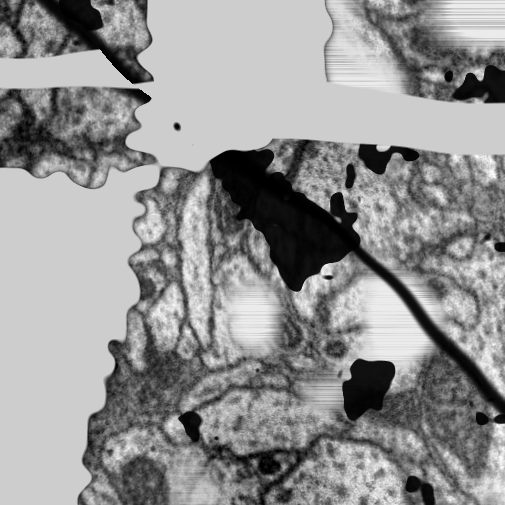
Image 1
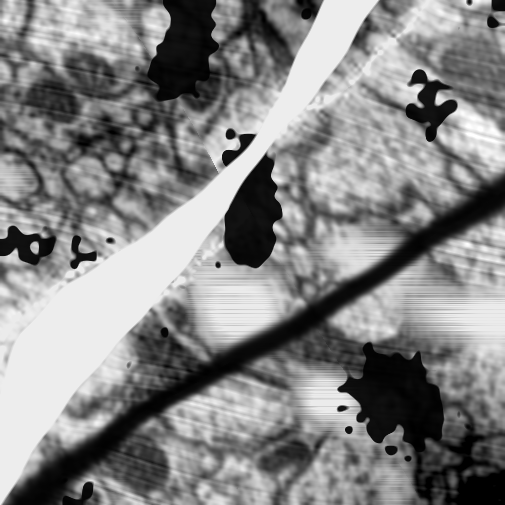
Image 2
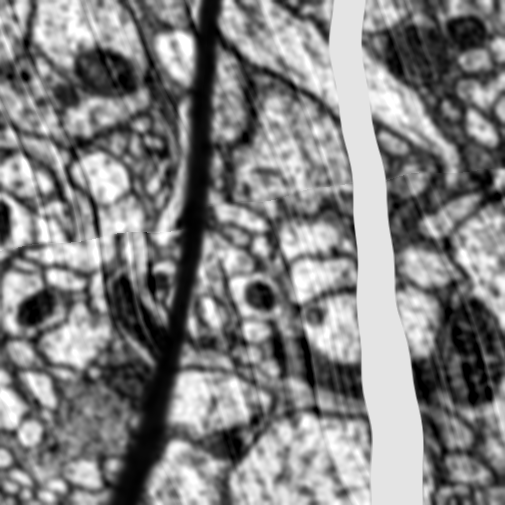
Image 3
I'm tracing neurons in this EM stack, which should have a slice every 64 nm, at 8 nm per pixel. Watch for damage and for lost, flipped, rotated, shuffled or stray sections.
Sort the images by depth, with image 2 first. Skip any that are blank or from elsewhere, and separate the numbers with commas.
2, 3, 1

